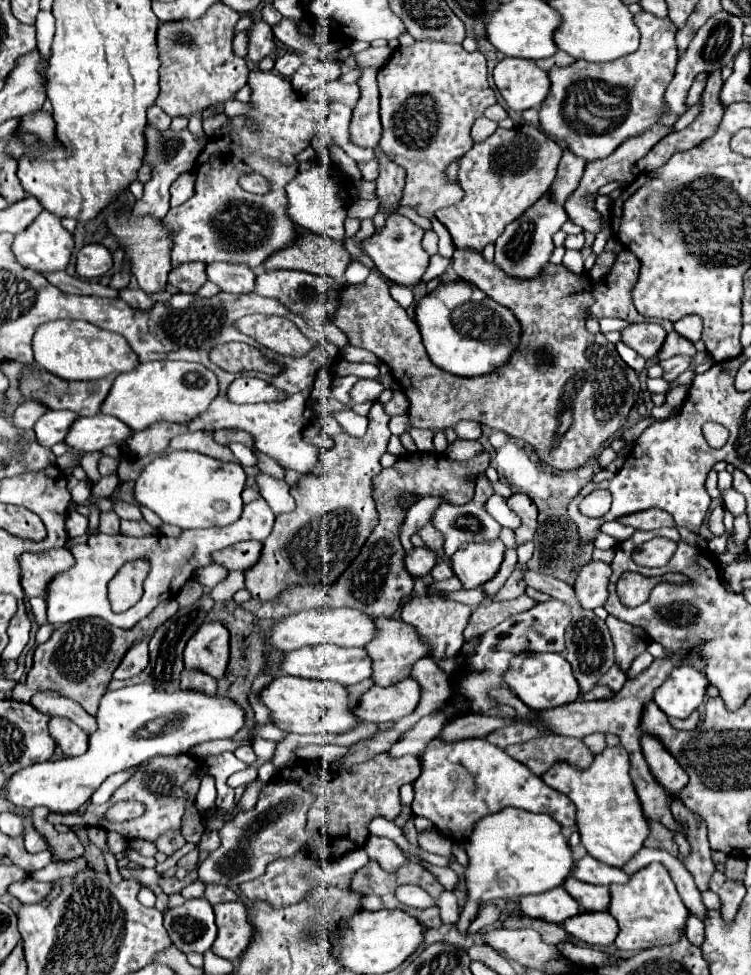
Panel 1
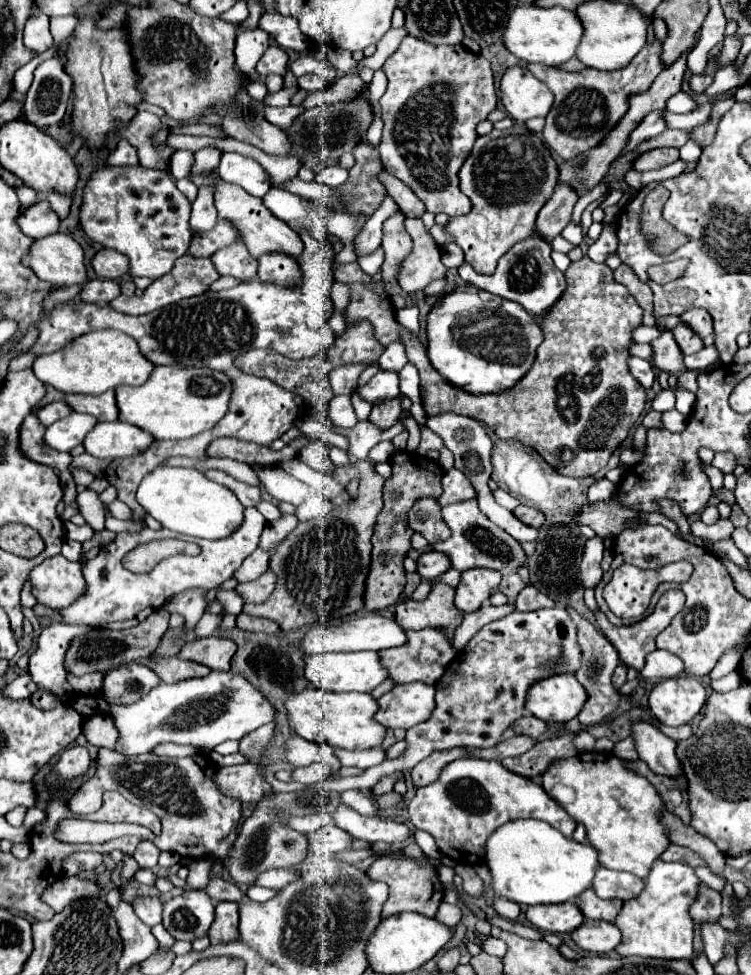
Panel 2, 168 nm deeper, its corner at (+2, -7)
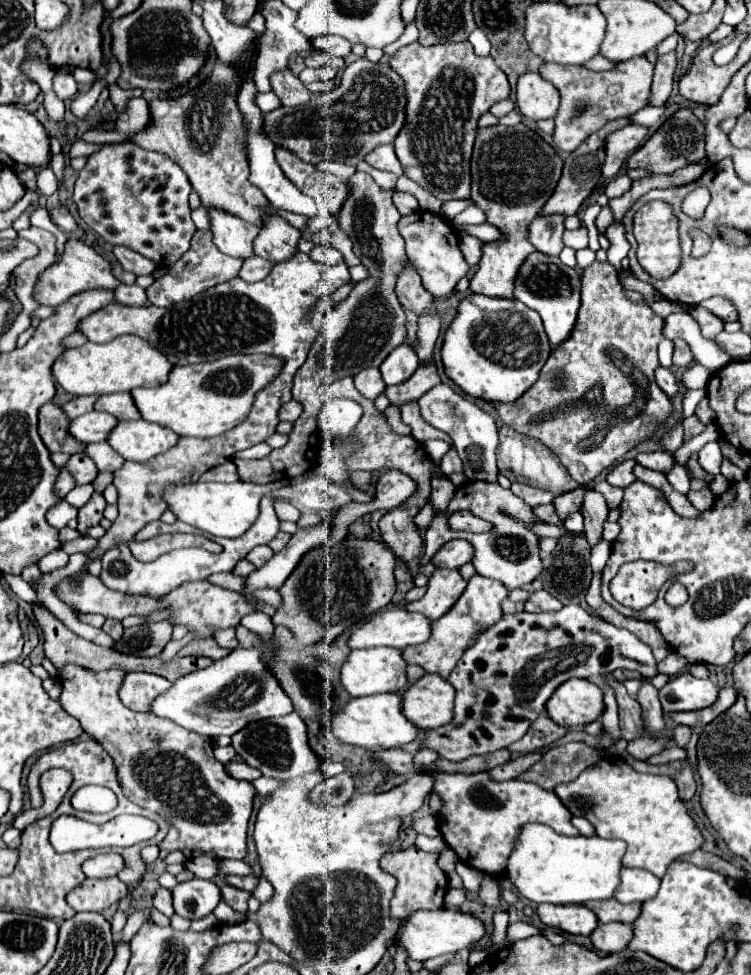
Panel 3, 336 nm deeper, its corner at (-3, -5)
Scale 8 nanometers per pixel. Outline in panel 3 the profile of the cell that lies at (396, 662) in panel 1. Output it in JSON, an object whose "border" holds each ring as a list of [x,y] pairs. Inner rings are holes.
{"border":[[[474,575],[468,581],[468,587],[464,589],[462,597],[456,601],[456,605],[438,621],[434,621],[434,629],[430,635],[430,641],[414,647],[406,647],[402,651],[402,657],[406,657],[408,665],[420,665],[426,673],[438,673],[442,679],[446,679],[452,669],[456,667],[462,653],[476,641],[478,633],[488,629],[488,625],[494,625],[502,617],[500,601],[508,595],[506,585],[494,579],[486,579],[480,575]]]}

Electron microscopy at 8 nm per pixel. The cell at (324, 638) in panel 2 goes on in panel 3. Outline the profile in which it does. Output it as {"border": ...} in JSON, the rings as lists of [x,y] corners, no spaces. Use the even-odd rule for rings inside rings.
{"border":[[[406,609],[378,611],[370,621],[352,631],[348,639],[350,649],[364,647],[396,647],[404,649],[420,645],[430,637],[430,621],[420,613],[408,613]]]}

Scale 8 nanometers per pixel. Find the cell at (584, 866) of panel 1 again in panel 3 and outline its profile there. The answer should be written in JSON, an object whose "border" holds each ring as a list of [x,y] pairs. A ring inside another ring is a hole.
{"border":[[[622,869],[620,885],[614,891],[614,899],[620,903],[644,903],[658,893],[660,879],[642,869]]]}

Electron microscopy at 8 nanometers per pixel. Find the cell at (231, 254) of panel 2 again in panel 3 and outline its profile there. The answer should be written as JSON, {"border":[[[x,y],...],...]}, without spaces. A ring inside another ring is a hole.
{"border":[[[210,209],[210,221],[214,245],[222,253],[238,259],[250,259],[254,255],[254,237],[258,235],[258,227],[216,209]]]}

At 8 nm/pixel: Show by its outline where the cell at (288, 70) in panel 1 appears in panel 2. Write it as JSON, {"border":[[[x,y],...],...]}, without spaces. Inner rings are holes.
{"border":[[[303,55],[299,59],[295,59],[289,67],[293,71],[295,77],[301,77],[301,75],[307,75],[307,73],[313,73],[317,69],[317,59],[311,57],[311,55]]]}

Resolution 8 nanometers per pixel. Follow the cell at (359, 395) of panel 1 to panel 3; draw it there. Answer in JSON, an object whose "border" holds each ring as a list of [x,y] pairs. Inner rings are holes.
{"border":[[[402,343],[380,365],[380,373],[382,373],[382,379],[388,387],[390,385],[400,385],[402,381],[408,381],[414,375],[418,365],[420,363],[418,363],[418,357],[416,357],[414,349],[408,343]]]}

